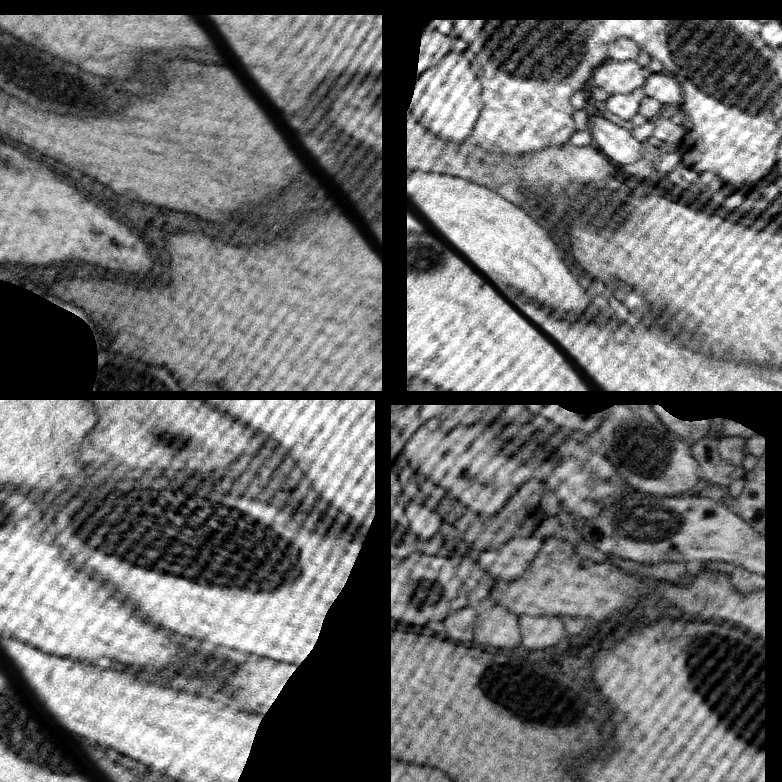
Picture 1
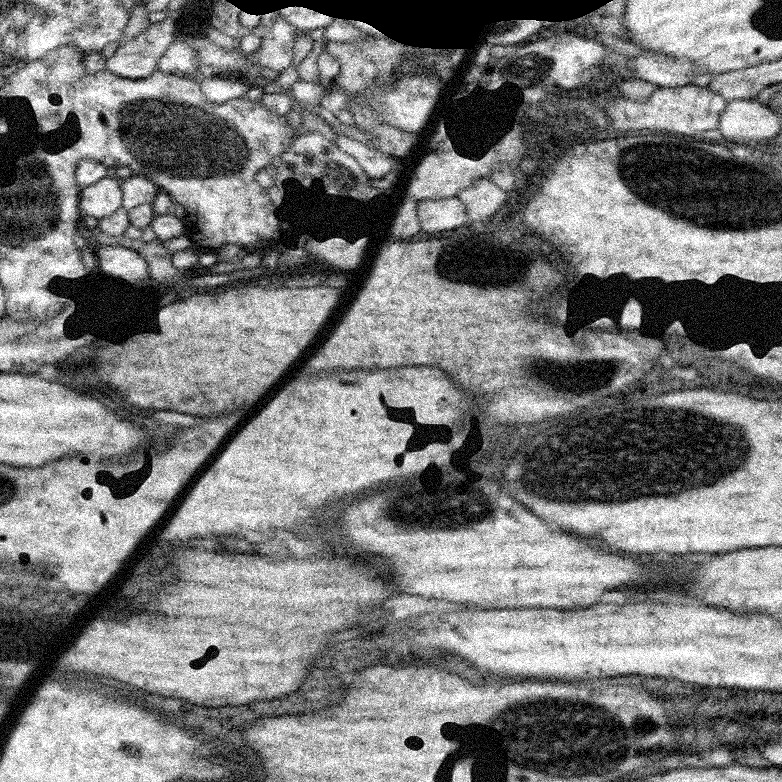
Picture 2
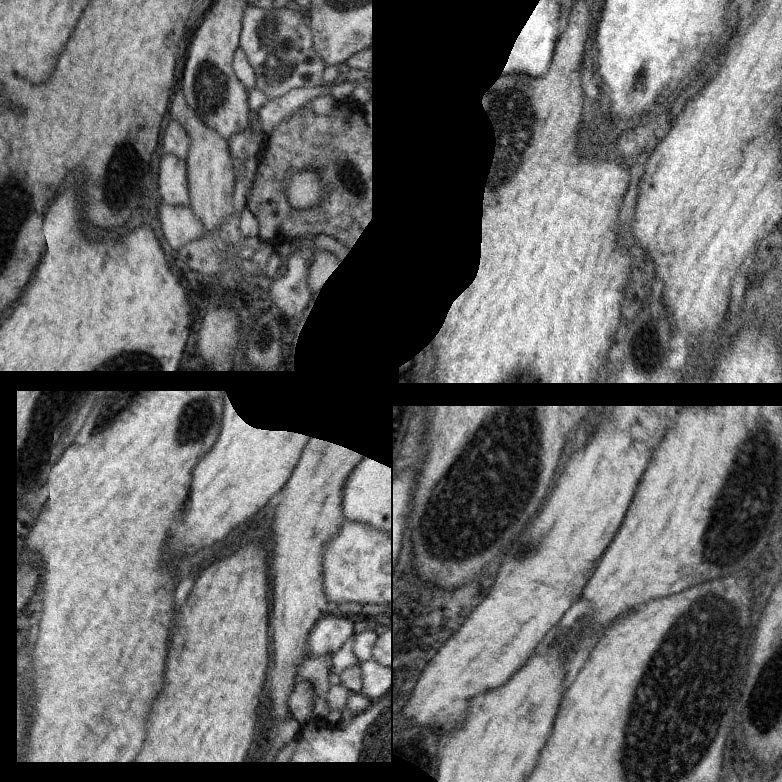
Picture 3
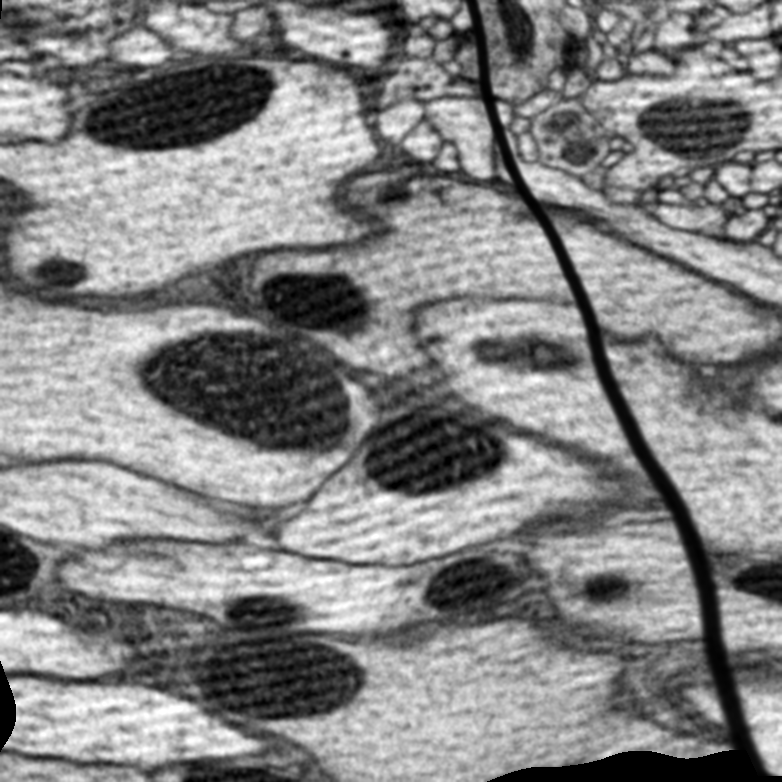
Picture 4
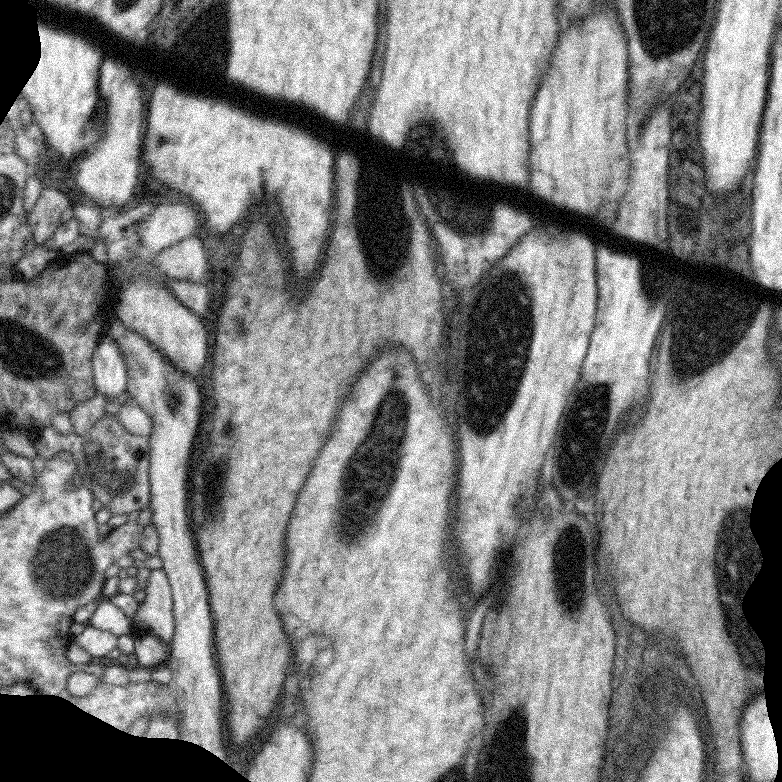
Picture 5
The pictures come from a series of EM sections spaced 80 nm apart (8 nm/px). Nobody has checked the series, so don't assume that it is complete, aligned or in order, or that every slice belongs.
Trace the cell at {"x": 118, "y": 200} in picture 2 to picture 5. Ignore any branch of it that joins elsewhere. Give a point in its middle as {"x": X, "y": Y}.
{"x": 100, "y": 642}

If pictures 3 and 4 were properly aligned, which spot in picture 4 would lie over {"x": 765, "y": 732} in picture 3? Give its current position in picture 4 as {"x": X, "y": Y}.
{"x": 260, "y": 283}

